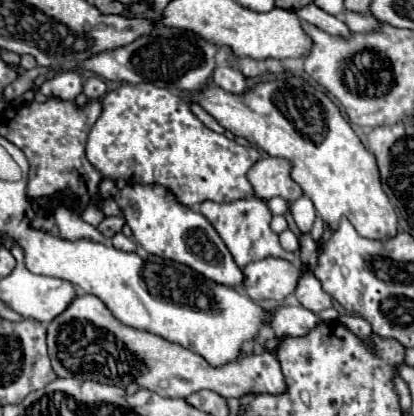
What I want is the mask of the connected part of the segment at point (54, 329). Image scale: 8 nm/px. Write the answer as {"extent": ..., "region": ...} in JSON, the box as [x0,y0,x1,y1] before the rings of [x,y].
{"extent":[47,295,285,399],"region":[[[77,295],[69,307],[47,325],[47,353],[57,377],[75,377],[119,387],[137,381],[141,387],[163,397],[189,397],[201,389],[211,389],[229,399],[245,393],[281,393],[285,385],[279,361],[275,361],[275,355],[269,351],[261,355],[245,353],[239,361],[217,369],[177,343],[123,325],[95,295]]]}

